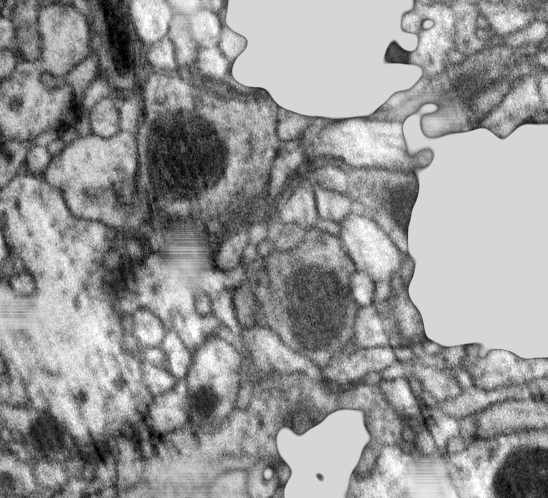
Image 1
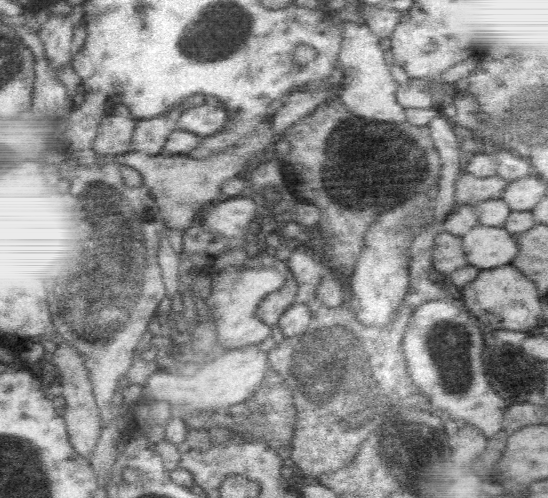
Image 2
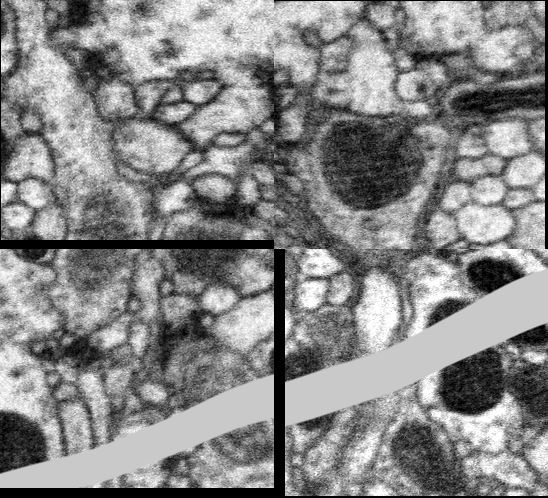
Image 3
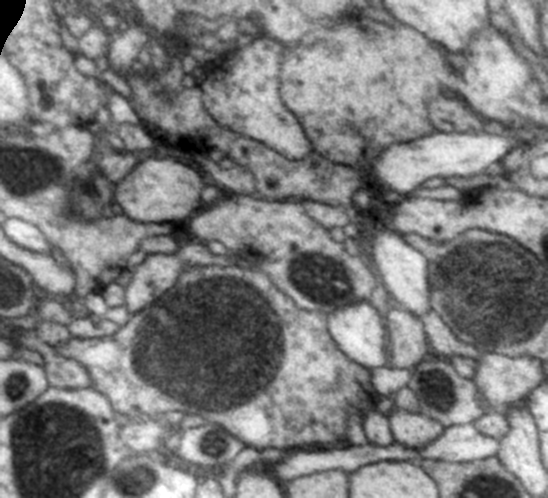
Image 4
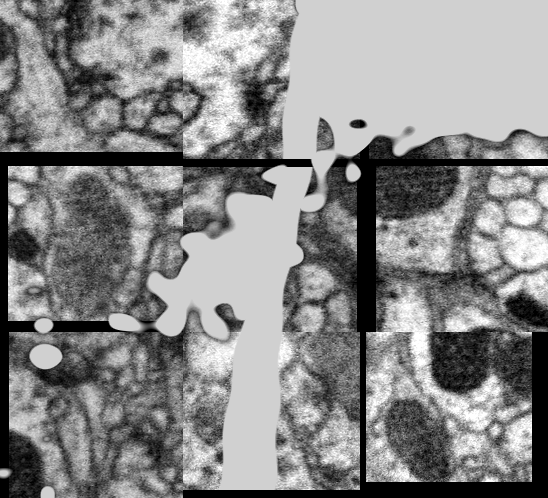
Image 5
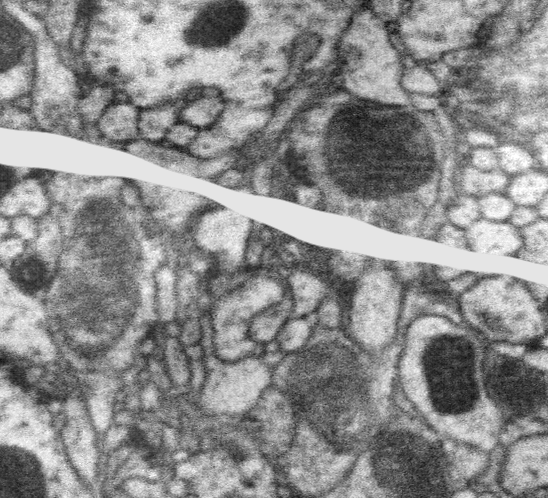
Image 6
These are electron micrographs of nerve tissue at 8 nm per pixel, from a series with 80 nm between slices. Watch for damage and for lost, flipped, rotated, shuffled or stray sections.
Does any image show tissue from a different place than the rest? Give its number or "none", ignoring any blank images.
4

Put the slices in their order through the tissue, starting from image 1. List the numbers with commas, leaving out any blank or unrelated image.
1, 3, 5, 6, 2

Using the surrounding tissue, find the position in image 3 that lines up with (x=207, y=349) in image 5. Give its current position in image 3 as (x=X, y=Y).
(x=225, y=333)

